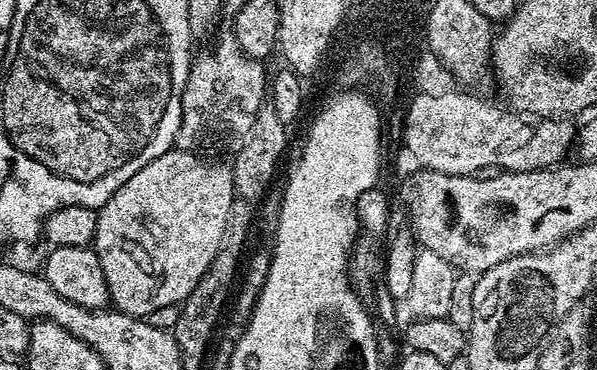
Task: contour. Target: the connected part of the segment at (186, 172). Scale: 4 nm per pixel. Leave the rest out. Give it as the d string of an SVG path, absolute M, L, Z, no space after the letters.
M176 148L159 155L123 183L98 211L97 230L91 243L101 262L112 305L118 311L144 319L164 306L184 302L219 252L234 195L232 167L228 163Z

